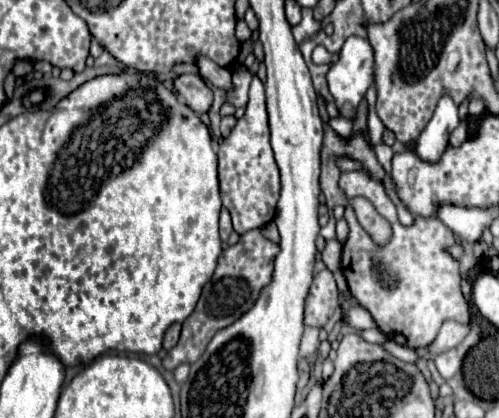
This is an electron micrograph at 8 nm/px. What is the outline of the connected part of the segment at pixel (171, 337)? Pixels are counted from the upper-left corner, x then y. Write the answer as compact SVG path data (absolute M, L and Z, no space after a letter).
M176 322L176 324L172 324L172 326L166 330L166 334L164 334L164 348L166 348L166 350L174 348L176 342L178 342L178 338L180 338L180 324Z

